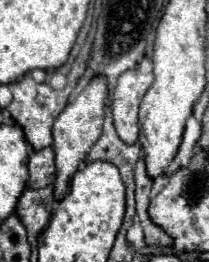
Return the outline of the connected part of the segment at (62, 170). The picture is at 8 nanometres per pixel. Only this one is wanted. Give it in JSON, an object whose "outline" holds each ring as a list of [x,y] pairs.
{"outline":[[[98,74],[76,96],[76,100],[70,102],[60,112],[60,116],[56,118],[54,128],[52,128],[52,134],[54,134],[52,148],[56,152],[56,168],[58,168],[56,182],[54,182],[54,194],[56,194],[56,198],[64,198],[70,192],[70,182],[72,182],[74,172],[78,170],[80,160],[84,160],[88,156],[92,144],[100,138],[100,134],[102,134],[102,122],[104,122],[104,104],[106,104],[106,98],[108,98],[108,84],[106,84],[106,78]]]}

